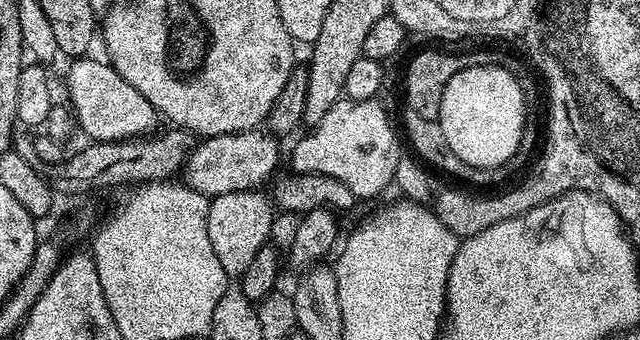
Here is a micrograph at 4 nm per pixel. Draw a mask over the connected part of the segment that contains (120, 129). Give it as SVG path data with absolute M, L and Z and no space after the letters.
M77 57L69 67L69 76L65 83L69 86L68 106L73 108L73 116L77 119L78 128L90 135L89 139L98 143L119 142L126 139L139 139L148 136L152 128L159 123L157 111L135 89L127 85L123 77L104 58Z

